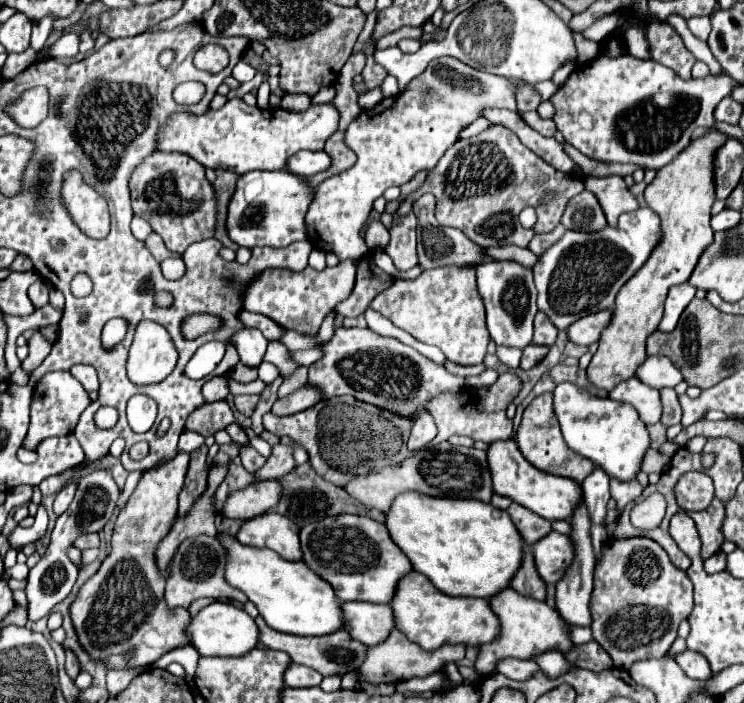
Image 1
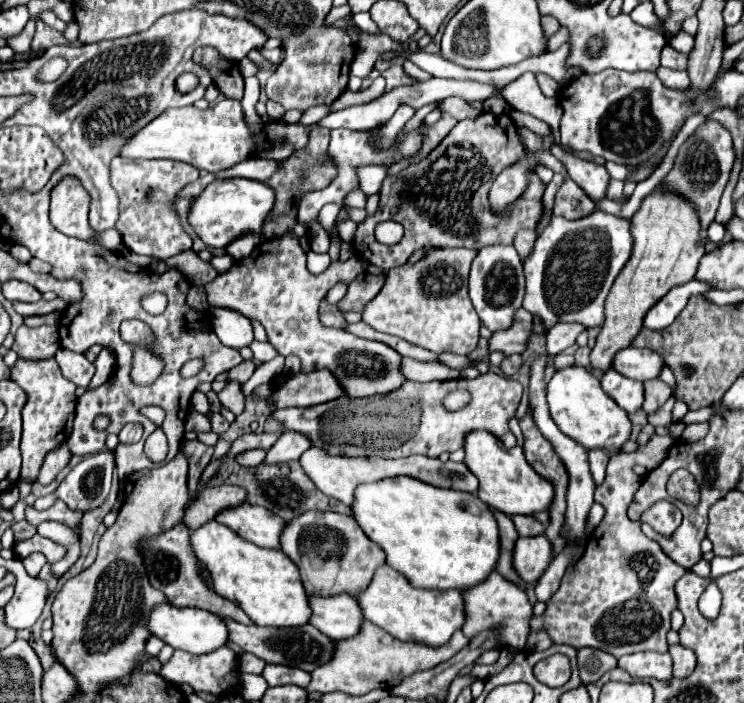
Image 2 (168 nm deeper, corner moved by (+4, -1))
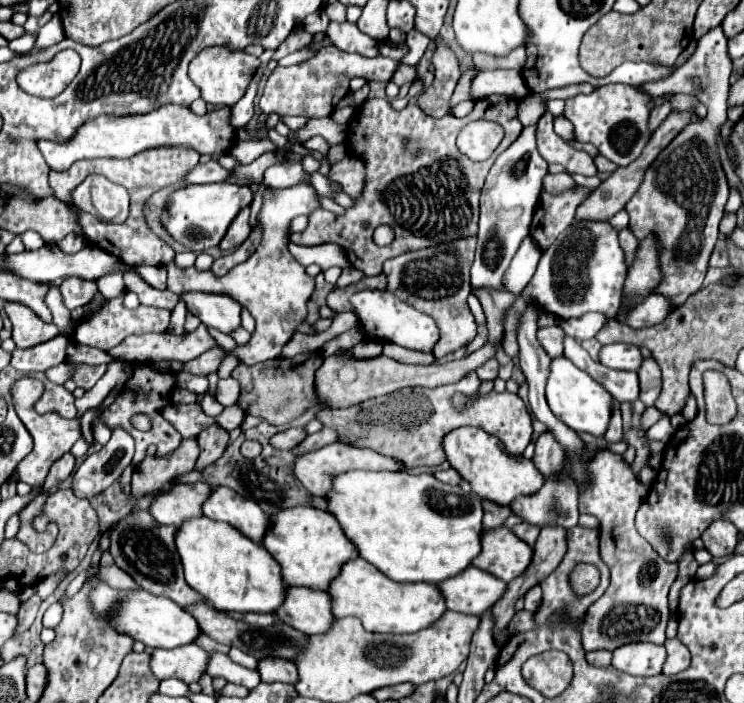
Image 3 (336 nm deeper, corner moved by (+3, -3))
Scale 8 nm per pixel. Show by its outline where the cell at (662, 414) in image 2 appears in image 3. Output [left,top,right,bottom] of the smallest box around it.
[641,407,665,431]

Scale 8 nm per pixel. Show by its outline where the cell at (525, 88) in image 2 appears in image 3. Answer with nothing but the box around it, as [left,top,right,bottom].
[553,115,573,139]

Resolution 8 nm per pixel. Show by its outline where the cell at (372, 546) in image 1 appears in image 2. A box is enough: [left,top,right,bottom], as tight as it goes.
[280,511,384,597]

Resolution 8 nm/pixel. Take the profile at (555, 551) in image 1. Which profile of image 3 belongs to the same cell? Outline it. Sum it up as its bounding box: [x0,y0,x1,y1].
[473,527,533,583]

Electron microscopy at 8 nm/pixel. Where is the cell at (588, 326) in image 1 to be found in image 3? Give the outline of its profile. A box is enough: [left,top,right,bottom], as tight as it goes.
[537,325,565,357]

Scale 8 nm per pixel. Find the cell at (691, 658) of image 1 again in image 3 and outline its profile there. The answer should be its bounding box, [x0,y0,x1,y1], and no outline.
[663,639,691,675]

